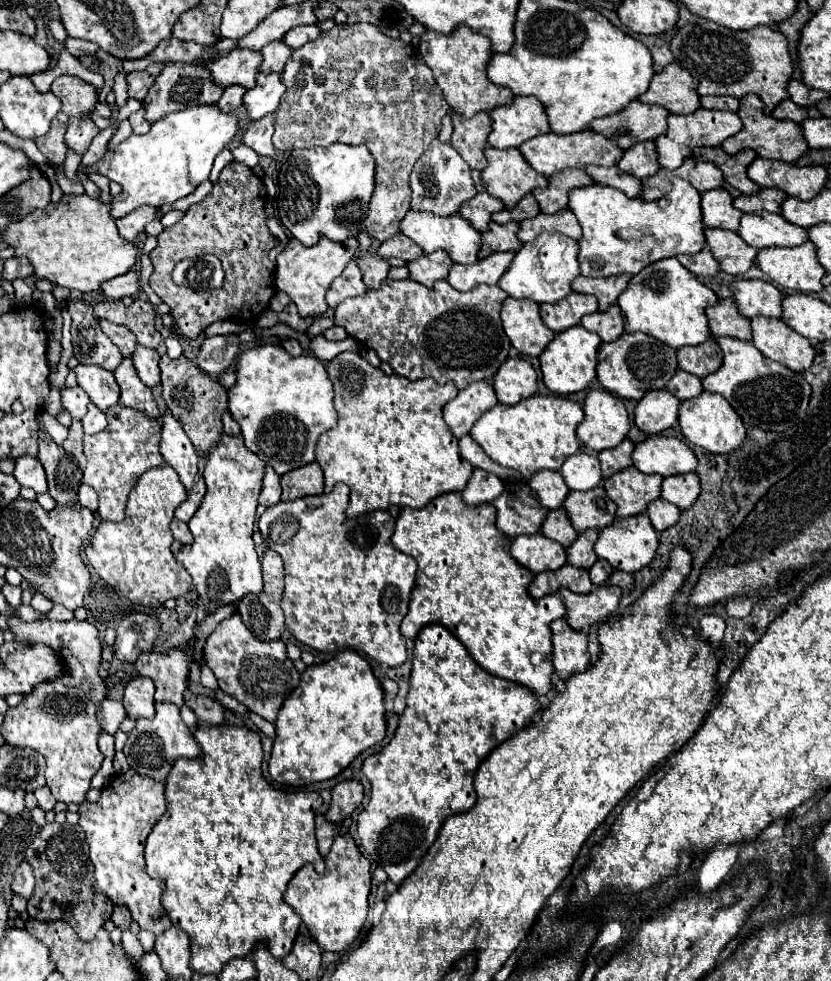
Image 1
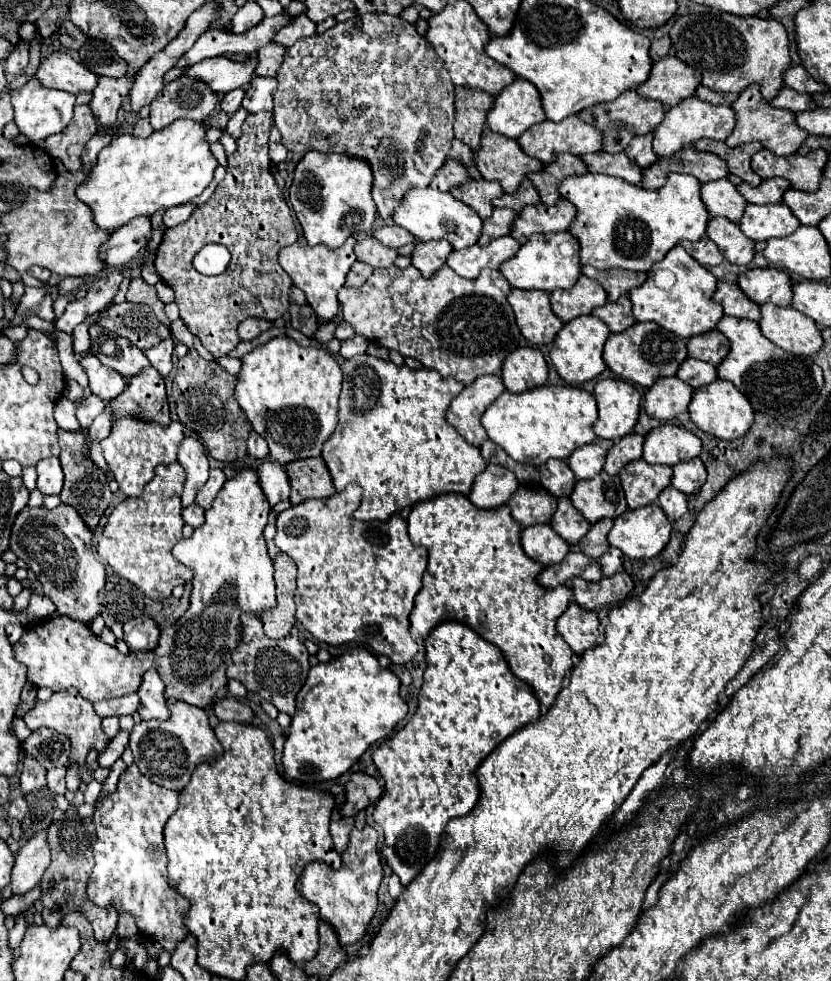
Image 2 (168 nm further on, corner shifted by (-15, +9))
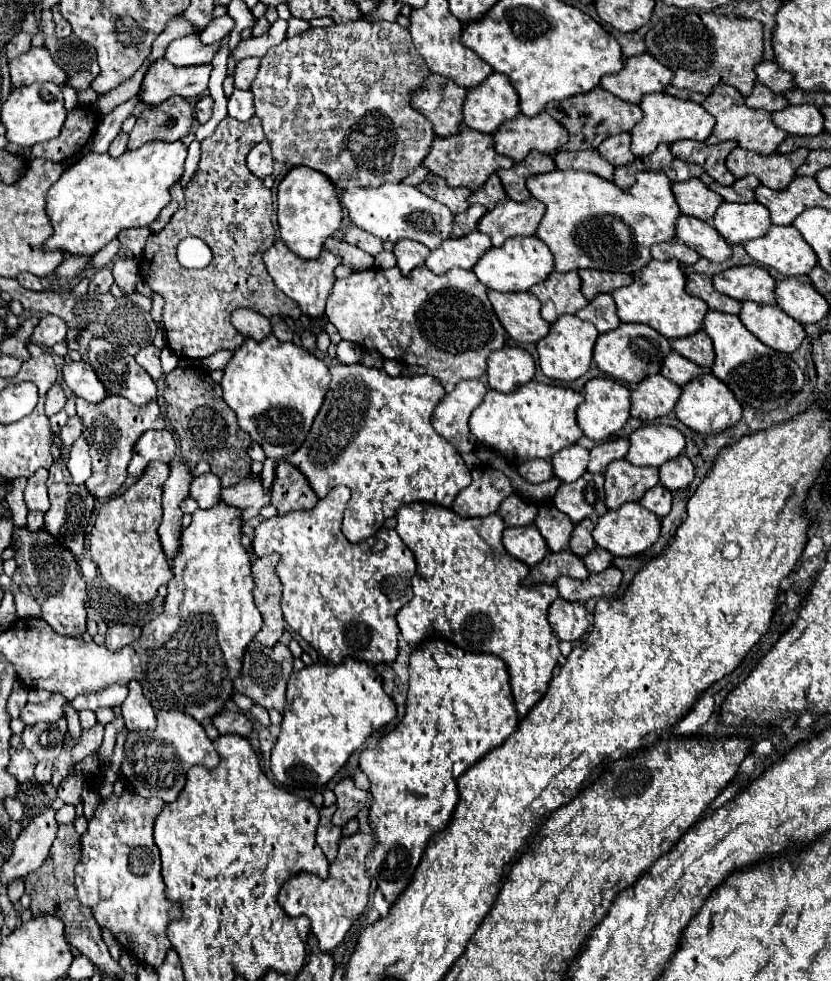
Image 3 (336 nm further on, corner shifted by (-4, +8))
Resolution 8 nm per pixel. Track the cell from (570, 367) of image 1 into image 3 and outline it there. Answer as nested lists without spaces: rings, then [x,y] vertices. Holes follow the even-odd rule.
[[[562,315],[556,323],[552,323],[550,333],[538,341],[538,357],[540,357],[540,369],[546,377],[558,379],[558,381],[576,381],[580,379],[592,363],[592,349],[596,343],[598,331],[592,323],[582,321],[576,315]]]

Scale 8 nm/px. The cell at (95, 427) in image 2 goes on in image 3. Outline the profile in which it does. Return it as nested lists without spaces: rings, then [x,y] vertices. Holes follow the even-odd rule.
[[[84,437],[76,439],[76,443],[72,445],[66,467],[76,485],[84,485],[86,479],[90,477],[90,455],[88,455],[88,443],[84,443]]]

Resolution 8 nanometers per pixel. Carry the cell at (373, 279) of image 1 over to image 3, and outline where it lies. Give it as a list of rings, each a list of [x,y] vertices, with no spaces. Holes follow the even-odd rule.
[[[330,237],[324,247],[328,251],[332,251],[334,255],[338,255],[342,259],[342,265],[348,265],[352,267],[352,271],[364,271],[364,269],[370,269],[374,265],[374,257],[370,257],[368,253],[360,251],[358,247],[352,247],[340,239],[334,239]]]

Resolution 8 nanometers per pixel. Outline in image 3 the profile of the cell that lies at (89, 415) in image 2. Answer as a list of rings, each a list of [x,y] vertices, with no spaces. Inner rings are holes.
[[[70,417],[68,423],[62,427],[60,431],[60,439],[62,439],[62,461],[68,461],[68,455],[70,455],[70,447],[72,443],[82,435],[82,423],[80,423],[80,417]]]

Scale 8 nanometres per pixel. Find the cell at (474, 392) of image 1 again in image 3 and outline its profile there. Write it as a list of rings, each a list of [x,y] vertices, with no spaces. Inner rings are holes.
[[[460,381],[452,393],[446,393],[436,405],[432,425],[460,453],[470,453],[476,447],[476,437],[468,429],[470,413],[480,405],[488,387],[482,381]]]

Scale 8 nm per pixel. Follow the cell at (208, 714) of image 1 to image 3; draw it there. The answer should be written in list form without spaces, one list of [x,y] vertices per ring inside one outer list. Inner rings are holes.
[[[222,711],[220,715],[216,715],[216,719],[212,723],[220,731],[220,735],[236,733],[240,737],[248,737],[252,733],[252,721],[246,715],[242,715],[242,713]]]

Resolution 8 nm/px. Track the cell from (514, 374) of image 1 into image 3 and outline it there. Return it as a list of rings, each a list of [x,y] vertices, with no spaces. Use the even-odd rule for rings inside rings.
[[[504,345],[488,357],[488,385],[490,389],[508,393],[516,387],[532,381],[534,359],[532,355],[516,345]]]

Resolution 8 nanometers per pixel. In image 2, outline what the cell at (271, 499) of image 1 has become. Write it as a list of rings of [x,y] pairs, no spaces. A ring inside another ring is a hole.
[[[275,460],[263,462],[257,468],[257,474],[259,474],[261,488],[267,496],[267,500],[271,502],[271,506],[275,506],[281,500],[289,500],[289,492],[291,492],[289,478],[287,478],[287,472],[283,470],[283,466],[279,462],[275,462]]]

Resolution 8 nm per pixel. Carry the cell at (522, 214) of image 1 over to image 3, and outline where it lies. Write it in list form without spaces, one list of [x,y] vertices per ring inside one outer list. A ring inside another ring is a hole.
[[[492,173],[492,175],[486,179],[484,187],[472,191],[472,195],[468,197],[468,203],[470,203],[470,205],[480,203],[480,205],[484,205],[486,209],[492,209],[492,207],[494,207],[500,199],[504,199],[504,197],[506,197],[506,195],[504,195],[504,187],[502,187],[498,175]]]

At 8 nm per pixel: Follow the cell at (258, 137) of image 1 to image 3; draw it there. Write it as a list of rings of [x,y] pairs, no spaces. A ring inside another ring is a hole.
[[[260,141],[250,153],[248,153],[248,169],[258,177],[258,179],[264,179],[264,177],[270,177],[272,175],[272,165],[274,165],[274,159],[272,159],[272,153],[270,153],[270,145],[266,141]]]

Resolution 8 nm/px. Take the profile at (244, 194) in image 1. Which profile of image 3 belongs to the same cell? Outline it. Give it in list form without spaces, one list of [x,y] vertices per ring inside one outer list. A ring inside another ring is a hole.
[[[256,115],[246,123],[240,123],[232,117],[222,119],[216,131],[202,141],[202,159],[198,163],[198,171],[184,187],[184,207],[180,207],[172,215],[170,223],[160,233],[152,233],[148,237],[148,243],[140,257],[140,275],[150,285],[150,289],[154,293],[160,293],[166,301],[164,307],[166,341],[170,341],[168,345],[178,357],[204,359],[220,349],[236,351],[242,345],[244,335],[230,325],[230,315],[238,307],[252,307],[264,317],[272,317],[272,315],[284,315],[294,319],[300,317],[298,305],[274,285],[262,261],[264,251],[274,245],[272,193],[246,167],[248,151],[262,139],[264,139],[264,131]],[[184,237],[198,237],[212,249],[212,261],[204,269],[184,269],[178,263],[176,245]]]

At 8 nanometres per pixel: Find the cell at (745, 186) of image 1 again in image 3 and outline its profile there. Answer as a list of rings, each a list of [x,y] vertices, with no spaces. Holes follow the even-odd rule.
[[[732,139],[712,147],[700,141],[676,141],[670,145],[670,151],[682,161],[702,165],[704,171],[714,177],[714,181],[718,181],[720,185],[732,185],[736,179],[726,167],[726,157],[734,147],[738,147],[738,143]]]

